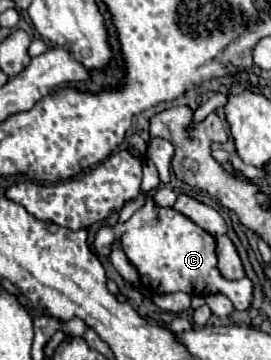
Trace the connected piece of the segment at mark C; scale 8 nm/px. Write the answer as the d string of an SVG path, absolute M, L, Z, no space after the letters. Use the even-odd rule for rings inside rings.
M147 196L147 202L127 220L117 222L115 226L101 226L93 240L93 250L97 256L109 258L111 246L121 242L129 262L137 268L141 284L151 294L171 294L171 292L187 292L193 296L209 296L223 294L227 296L235 310L247 310L253 302L253 282L243 278L237 282L225 280L217 270L217 252L215 238L197 226L191 218L183 216L173 208L155 206L153 196Z

